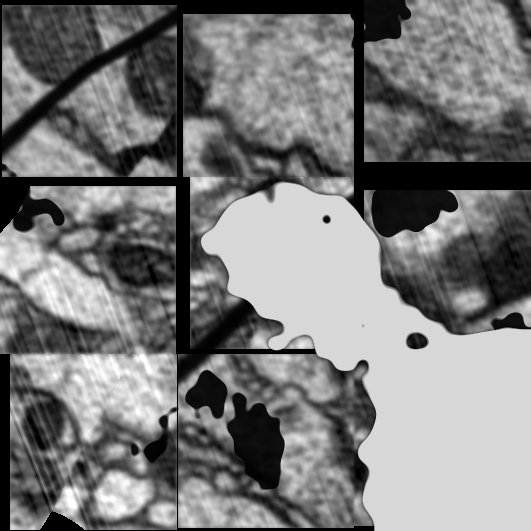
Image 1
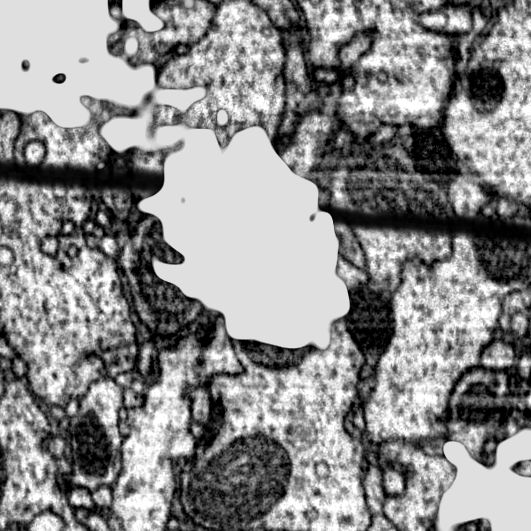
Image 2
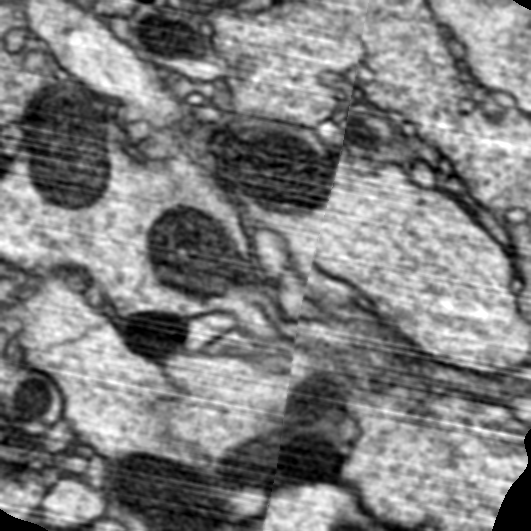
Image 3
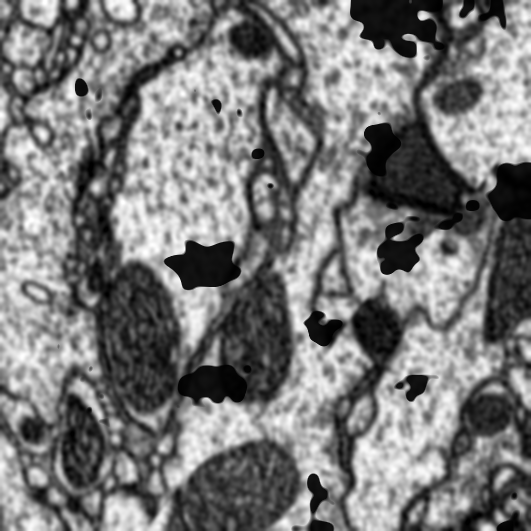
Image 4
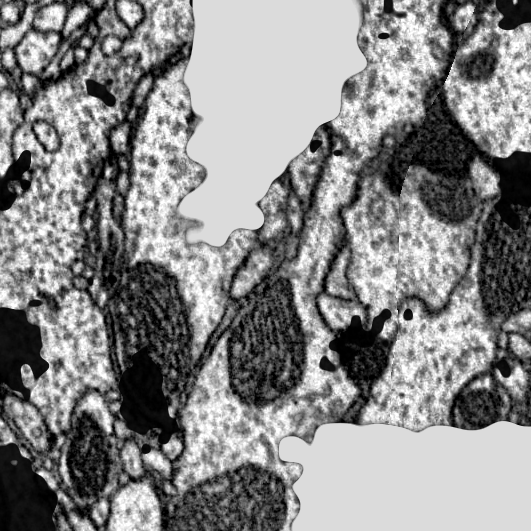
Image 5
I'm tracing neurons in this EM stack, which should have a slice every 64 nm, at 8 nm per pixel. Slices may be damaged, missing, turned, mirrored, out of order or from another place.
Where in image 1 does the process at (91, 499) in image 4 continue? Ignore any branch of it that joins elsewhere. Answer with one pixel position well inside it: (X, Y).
(90, 262)

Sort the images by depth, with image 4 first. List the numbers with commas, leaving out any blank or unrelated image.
4, 5, 1, 3, 2

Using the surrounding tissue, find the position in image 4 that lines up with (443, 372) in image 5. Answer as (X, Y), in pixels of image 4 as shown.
(451, 376)

